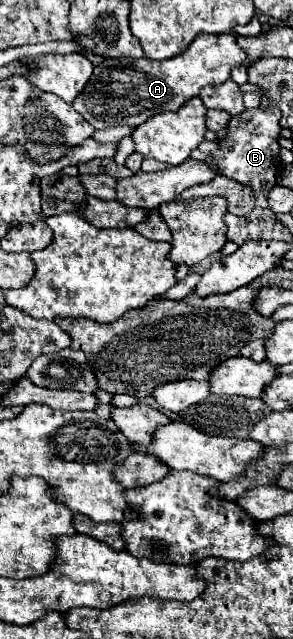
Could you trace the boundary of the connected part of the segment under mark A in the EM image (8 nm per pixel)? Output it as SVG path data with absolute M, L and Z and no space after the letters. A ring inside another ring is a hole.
M200 33L200 37L196 37L184 53L168 61L152 61L148 57L104 59L102 65L94 67L88 85L72 107L88 123L92 123L94 129L106 129L120 123L138 127L152 115L164 111L178 111L184 103L196 97L202 87L220 85L228 81L232 69L236 65L244 65L244 61L246 53L236 45L234 33Z

